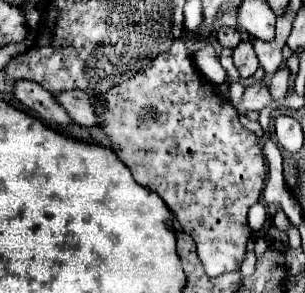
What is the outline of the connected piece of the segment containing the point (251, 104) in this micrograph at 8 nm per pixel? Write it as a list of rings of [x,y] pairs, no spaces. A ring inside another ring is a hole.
[[[254,82],[250,86],[246,86],[244,92],[244,102],[240,106],[236,106],[238,114],[244,114],[248,110],[256,110],[260,112],[264,106],[268,106],[272,102],[272,94],[270,94],[270,86],[264,82]]]

